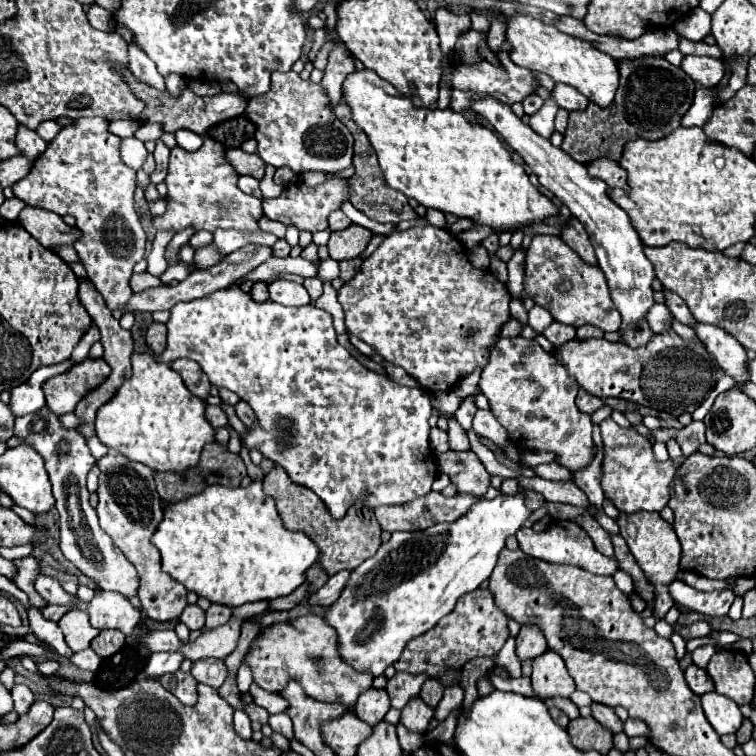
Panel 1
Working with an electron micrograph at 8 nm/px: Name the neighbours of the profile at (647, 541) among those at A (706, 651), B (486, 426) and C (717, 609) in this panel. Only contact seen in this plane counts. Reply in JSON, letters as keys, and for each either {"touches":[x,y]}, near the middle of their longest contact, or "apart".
{"A":"apart","B":"apart","C":{"touches":[669,592]}}

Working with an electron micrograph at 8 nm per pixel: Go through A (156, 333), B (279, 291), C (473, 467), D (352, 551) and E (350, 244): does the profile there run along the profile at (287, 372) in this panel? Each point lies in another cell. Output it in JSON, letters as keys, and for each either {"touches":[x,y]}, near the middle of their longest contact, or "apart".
{"A":{"touches":[165,346]},"B":{"touches":[289,305]},"C":{"touches":[436,465]},"D":{"touches":[315,493]},"E":"apart"}

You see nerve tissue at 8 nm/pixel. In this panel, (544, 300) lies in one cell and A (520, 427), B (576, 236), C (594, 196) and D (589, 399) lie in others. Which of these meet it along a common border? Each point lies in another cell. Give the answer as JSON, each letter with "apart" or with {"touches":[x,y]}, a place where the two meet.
{"A":"apart","B":{"touches":[576,253]},"C":{"touches":[610,295]},"D":"apart"}

